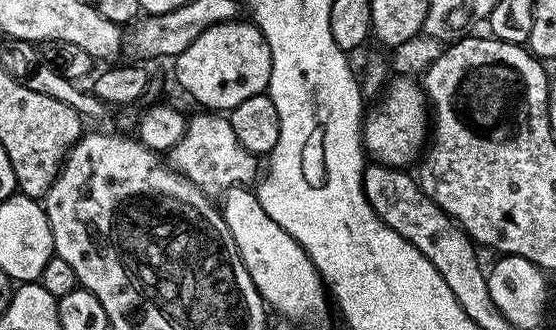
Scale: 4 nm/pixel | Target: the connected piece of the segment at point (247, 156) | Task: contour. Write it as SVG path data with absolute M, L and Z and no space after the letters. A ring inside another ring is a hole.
M191 114L187 118L184 137L180 137L177 145L168 152L169 166L211 197L221 196L230 187L253 184L260 175L259 156L248 153L248 149L236 141L236 133L232 133L232 125L225 114L198 114L202 115Z

